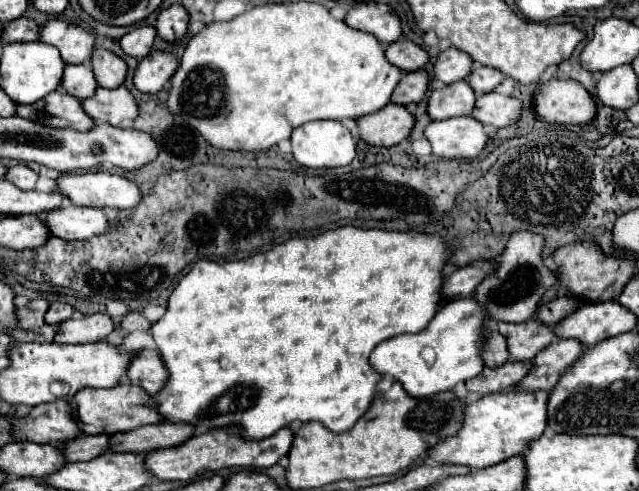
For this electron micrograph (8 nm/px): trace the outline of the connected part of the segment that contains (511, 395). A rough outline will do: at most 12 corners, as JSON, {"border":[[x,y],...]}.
{"border":[[496,392],[468,404],[456,436],[428,456],[486,468],[546,428],[550,392]]}

